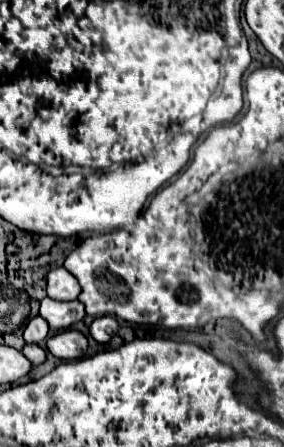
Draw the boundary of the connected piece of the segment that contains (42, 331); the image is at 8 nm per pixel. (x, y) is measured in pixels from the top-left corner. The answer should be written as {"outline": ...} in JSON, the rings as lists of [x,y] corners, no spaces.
{"outline":[[[41,316],[31,318],[29,324],[27,324],[27,328],[25,328],[25,334],[23,334],[25,342],[27,342],[27,344],[39,344],[39,342],[43,342],[47,336],[49,336],[49,326],[47,326],[47,322],[45,322]]]}

